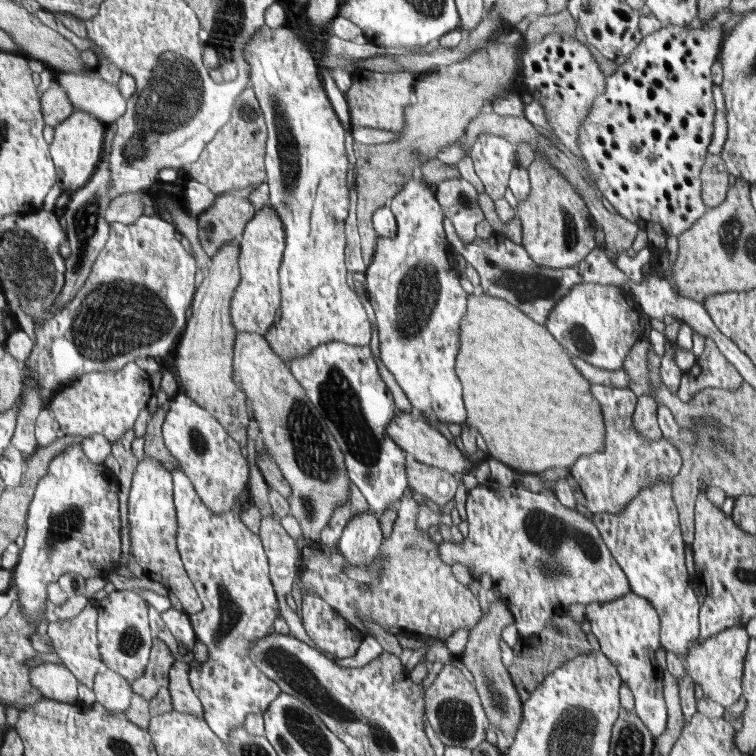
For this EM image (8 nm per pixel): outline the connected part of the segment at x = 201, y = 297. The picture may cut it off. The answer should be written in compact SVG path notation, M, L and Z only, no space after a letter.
M238 239L226 242L212 257L208 275L198 286L197 294L194 294L189 325L186 326L173 358L180 380L179 392L189 395L194 402L205 407L236 442L246 447L250 416L246 394L234 382L233 357L237 331L233 326L233 316L230 315L237 286L241 284L240 258L241 246Z

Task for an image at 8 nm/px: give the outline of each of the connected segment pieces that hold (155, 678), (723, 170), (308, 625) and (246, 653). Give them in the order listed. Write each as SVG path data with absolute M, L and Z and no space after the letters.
M160 638L155 640L145 673L131 684L133 692L147 701L156 697L162 688L168 686L168 674L174 661L169 646Z
M708 153L700 170L700 181L702 181L702 200L706 206L714 208L726 198L730 188L730 176L720 154Z
M306 592L302 596L302 624L306 629L306 634L312 639L312 645L317 647L323 653L332 654L337 659L353 657L360 648L362 641L365 640L365 635L349 623L345 618L334 611L329 603L321 599L314 592Z
M177 469L173 470L173 495L174 498L178 498L178 516L182 516L182 530L177 532L177 549L182 550L181 559L182 562L186 562L185 570L204 601L204 608L191 617L197 640L200 640L208 650L208 659L200 662L200 666L189 670L189 682L198 698L201 699L202 706L205 707L205 721L226 746L230 746L231 732L234 727L244 724L246 716L250 713L264 714L269 704L282 692L277 682L270 680L270 677L254 663L251 657L253 651L250 650L258 639L275 632L276 622L281 616L281 604L276 596L276 588L269 578L268 556L266 556L258 533L249 529L249 526L241 519L239 512L232 511L232 509L226 513L211 511L194 489L186 473Z

